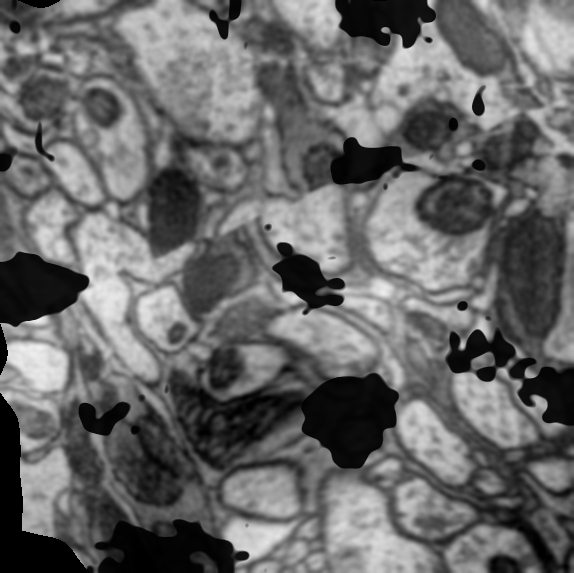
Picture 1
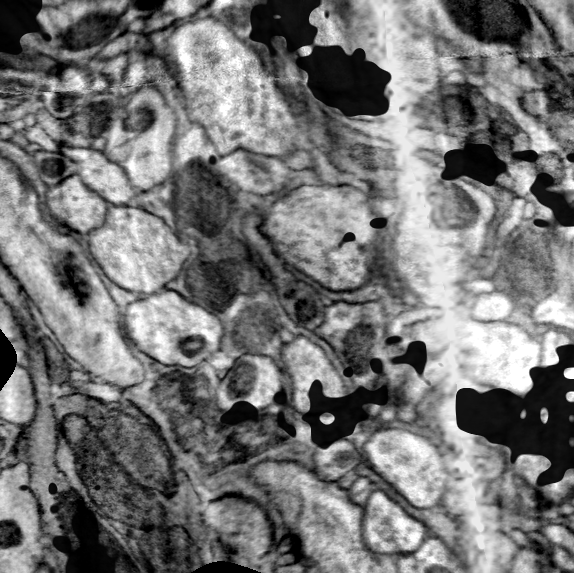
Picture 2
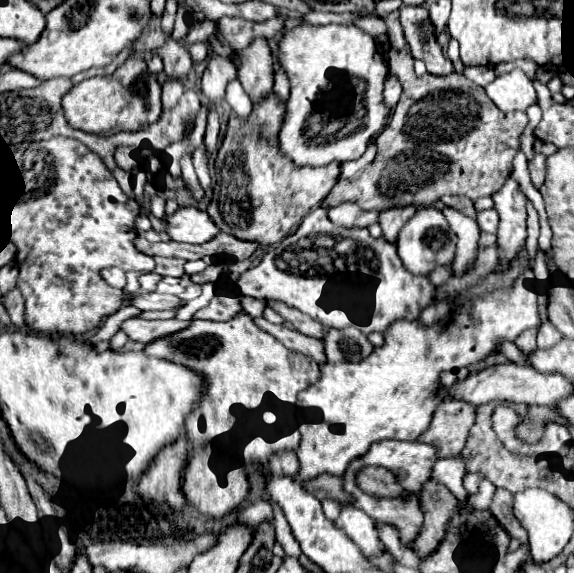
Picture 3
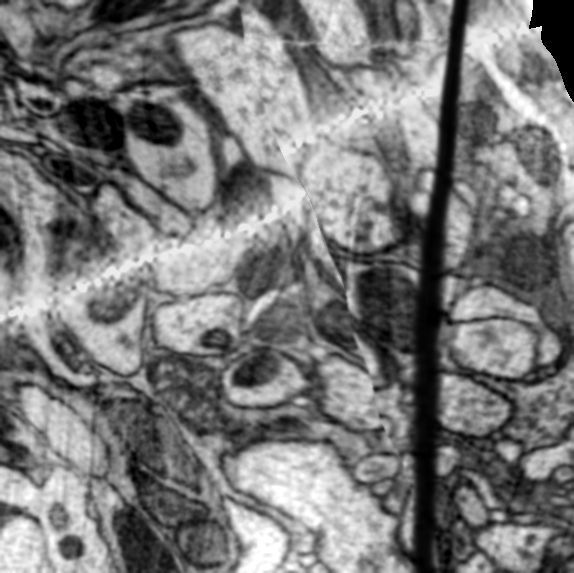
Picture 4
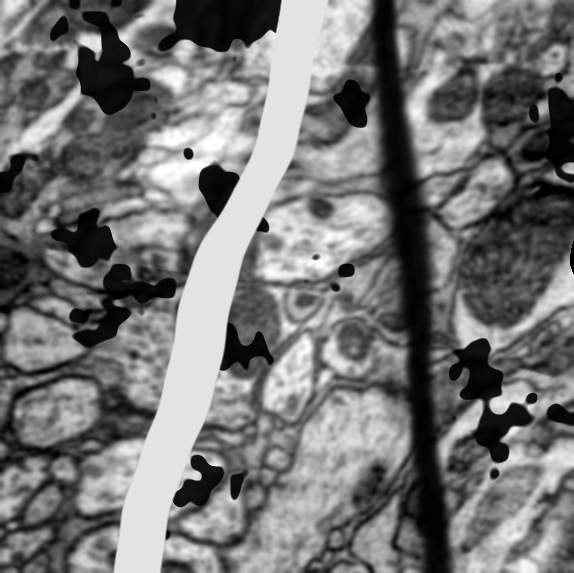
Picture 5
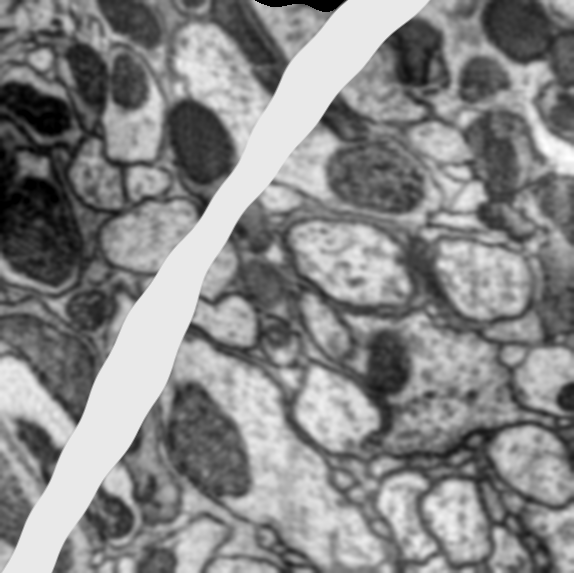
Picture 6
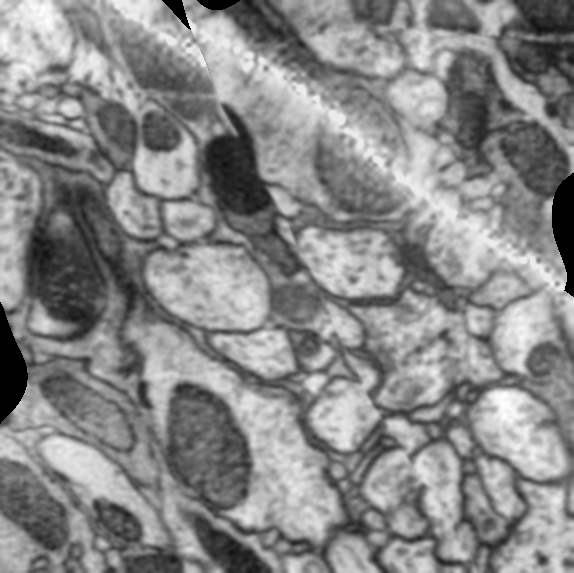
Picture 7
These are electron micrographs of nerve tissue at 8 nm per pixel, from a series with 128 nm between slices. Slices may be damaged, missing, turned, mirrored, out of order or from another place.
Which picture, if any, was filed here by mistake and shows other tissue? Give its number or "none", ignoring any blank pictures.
3

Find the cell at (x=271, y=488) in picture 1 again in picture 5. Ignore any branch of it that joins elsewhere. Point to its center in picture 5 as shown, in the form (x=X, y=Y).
(x=372, y=543)

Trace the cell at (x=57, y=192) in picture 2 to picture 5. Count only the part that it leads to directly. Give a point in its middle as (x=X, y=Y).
(x=487, y=184)

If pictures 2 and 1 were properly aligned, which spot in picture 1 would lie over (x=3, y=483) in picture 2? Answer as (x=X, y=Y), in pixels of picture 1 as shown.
(x=43, y=452)

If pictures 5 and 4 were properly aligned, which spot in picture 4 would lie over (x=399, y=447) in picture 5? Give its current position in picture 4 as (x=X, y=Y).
(x=215, y=461)

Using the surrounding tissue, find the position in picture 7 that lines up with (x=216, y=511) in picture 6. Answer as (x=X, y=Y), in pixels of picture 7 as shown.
(x=223, y=531)

